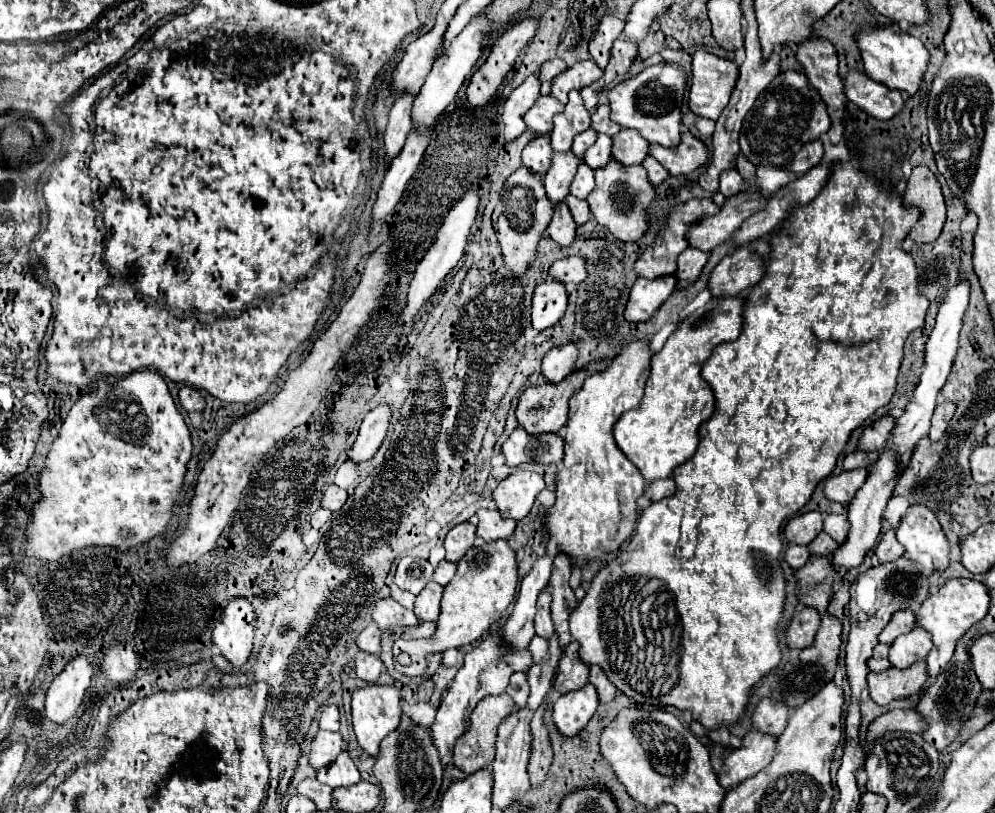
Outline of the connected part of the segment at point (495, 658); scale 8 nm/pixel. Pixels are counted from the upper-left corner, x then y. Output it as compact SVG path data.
M488 636L484 640L480 640L472 652L466 654L464 658L464 666L456 672L446 696L442 698L442 704L438 708L436 720L430 726L430 738L432 744L436 746L440 758L444 756L452 756L452 748L456 744L456 740L468 730L468 722L470 722L470 714L476 708L476 704L490 696L490 694L502 694L506 692L508 686L508 678L518 672L518 670L528 670L528 666L532 666L532 656L528 650L520 650L520 652L512 652L508 648L504 648L500 644L500 638L496 636Z

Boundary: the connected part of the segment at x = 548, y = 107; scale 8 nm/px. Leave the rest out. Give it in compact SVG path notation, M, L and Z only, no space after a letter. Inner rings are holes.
M540 96L536 104L526 112L524 122L534 134L550 134L552 132L552 118L562 114L564 106L552 96Z

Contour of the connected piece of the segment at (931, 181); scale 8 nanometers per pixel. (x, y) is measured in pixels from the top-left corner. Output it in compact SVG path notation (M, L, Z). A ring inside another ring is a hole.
M916 166L908 178L904 206L920 208L920 218L908 234L916 244L934 242L946 222L946 206L940 182L926 166Z

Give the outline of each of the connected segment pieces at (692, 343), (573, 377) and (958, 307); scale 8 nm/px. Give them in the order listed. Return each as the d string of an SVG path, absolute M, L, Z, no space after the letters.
M742 296L712 298L706 306L686 316L666 340L664 348L654 354L640 408L630 410L616 422L614 438L618 448L648 482L668 478L676 466L690 460L696 452L698 426L714 412L714 396L700 370L714 346L740 336L744 326L744 302L746 298Z
M592 362L582 370L572 372L566 380L552 384L540 384L540 386L530 386L524 390L520 396L518 408L516 408L516 418L522 428L516 428L510 438L502 444L502 454L506 456L508 466L520 466L528 462L538 462L538 464L556 464L562 462L564 458L564 438L558 434L544 434L544 432L558 432L562 426L568 422L568 400L576 390L580 390L580 384L594 372L602 370L600 362Z
M958 280L956 286L948 288L946 298L940 304L940 310L938 310L938 316L936 316L936 326L934 326L928 342L926 342L926 368L922 372L920 384L916 386L908 406L906 406L906 412L900 416L900 420L898 420L898 424L892 430L890 440L888 440L888 444L898 454L898 460L902 464L910 458L918 440L928 434L930 418L932 418L932 412L936 408L936 398L938 398L948 374L950 374L952 364L954 364L954 356L956 356L956 348L958 348L958 334L960 334L960 328L962 328L964 312L968 308L968 298L970 298L970 282L968 280Z

